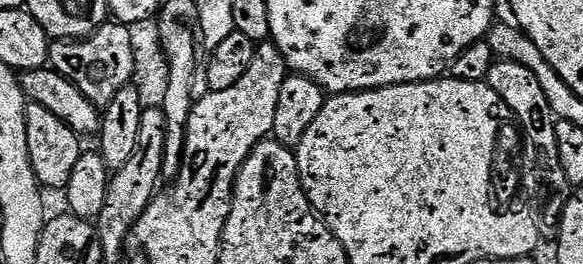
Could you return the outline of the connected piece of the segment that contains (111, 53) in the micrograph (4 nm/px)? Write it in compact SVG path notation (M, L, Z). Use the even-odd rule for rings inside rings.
M109 20L87 38L50 41L49 66L71 80L71 84L75 84L75 88L79 88L79 92L83 92L83 96L91 100L91 104L98 108L109 106L111 100L119 96L121 89L133 82L135 53L128 26Z

